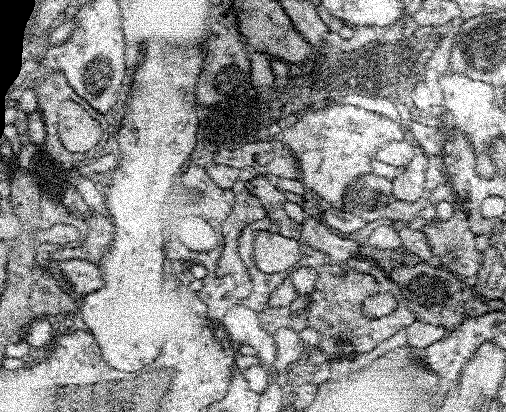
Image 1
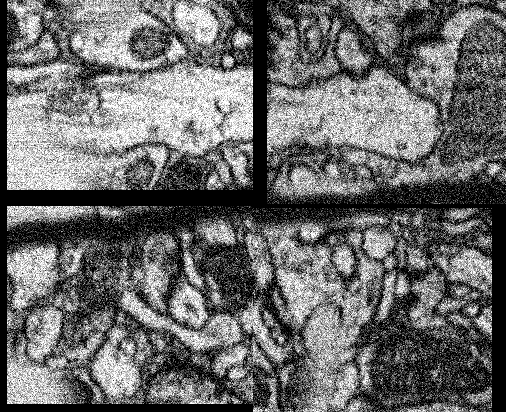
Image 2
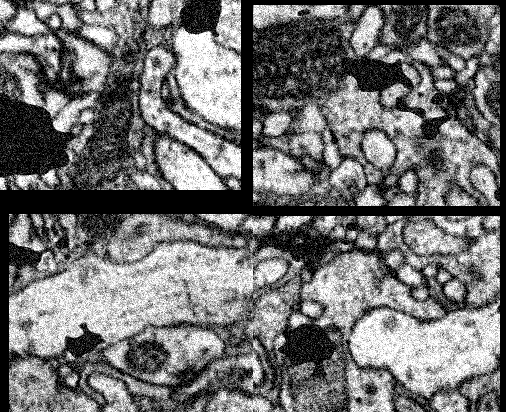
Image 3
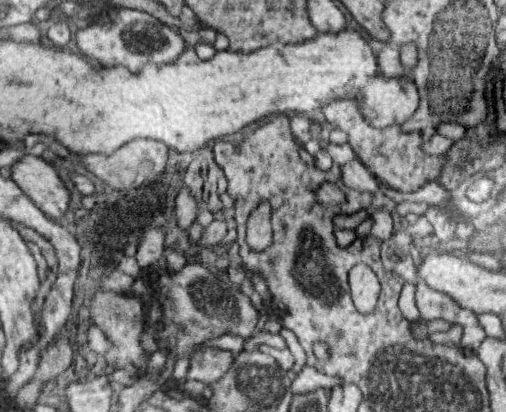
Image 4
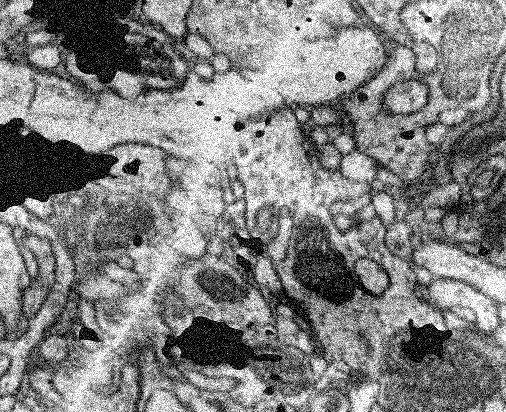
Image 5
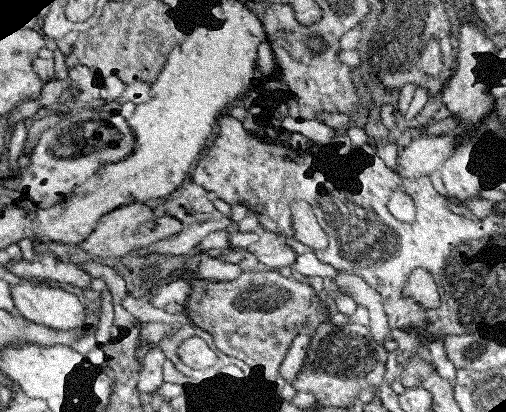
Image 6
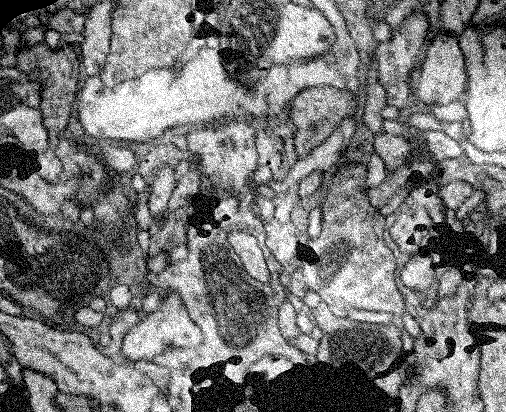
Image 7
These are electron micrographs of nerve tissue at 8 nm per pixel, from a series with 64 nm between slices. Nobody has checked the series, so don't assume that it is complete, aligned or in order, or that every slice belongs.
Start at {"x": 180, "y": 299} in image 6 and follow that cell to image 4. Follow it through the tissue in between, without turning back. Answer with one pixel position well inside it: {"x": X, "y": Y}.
{"x": 151, "y": 250}

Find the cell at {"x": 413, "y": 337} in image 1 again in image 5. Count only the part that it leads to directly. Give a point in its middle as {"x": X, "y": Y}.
{"x": 363, "y": 397}

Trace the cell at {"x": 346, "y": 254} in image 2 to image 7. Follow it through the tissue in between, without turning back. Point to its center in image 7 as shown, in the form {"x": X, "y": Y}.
{"x": 173, "y": 324}

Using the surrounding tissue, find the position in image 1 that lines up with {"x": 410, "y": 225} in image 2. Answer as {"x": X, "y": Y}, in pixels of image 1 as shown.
{"x": 281, "y": 384}

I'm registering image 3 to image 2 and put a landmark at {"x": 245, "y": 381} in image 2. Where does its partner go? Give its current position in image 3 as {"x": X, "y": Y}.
{"x": 478, "y": 15}

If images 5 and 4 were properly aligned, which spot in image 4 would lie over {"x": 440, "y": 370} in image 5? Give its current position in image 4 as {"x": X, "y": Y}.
{"x": 416, "y": 388}

